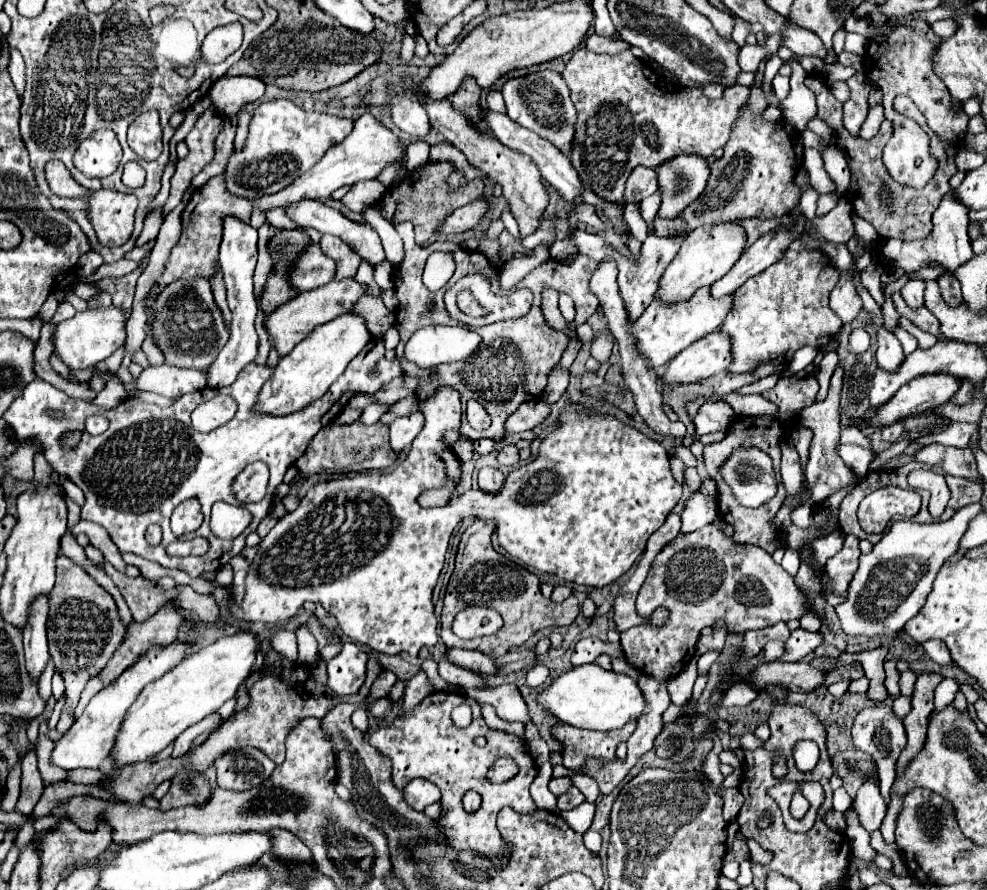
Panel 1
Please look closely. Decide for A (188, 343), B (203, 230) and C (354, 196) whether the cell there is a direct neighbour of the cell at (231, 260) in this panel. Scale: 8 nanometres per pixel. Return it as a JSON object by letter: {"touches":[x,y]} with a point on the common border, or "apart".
{"A":{"touches":[220,349]},"B":{"touches":[222,231]},"C":"apart"}

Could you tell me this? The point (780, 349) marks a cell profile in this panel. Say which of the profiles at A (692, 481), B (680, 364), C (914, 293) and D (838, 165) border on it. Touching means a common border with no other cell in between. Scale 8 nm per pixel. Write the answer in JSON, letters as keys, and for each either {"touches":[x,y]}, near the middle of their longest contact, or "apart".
{"A":"apart","B":{"touches":[730,348]},"C":"apart","D":"apart"}

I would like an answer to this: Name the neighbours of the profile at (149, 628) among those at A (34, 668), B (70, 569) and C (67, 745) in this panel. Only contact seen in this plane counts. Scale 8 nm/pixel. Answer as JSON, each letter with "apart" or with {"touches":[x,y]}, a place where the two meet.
{"A":"apart","B":{"touches":[98,673]},"C":{"touches":[121,674]}}

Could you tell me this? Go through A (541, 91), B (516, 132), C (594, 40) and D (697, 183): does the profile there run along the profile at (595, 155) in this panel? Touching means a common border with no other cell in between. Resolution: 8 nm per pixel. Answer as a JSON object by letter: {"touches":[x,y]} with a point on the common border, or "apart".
{"A":{"touches":[575,111]},"B":{"touches":[575,170]},"C":{"touches":[603,53]},"D":{"touches":[680,155]}}

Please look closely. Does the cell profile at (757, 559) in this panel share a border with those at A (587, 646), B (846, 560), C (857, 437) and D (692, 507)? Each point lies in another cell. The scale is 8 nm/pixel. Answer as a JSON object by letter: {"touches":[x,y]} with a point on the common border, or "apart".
{"A":{"touches":[622,649]},"B":"apart","C":"apart","D":{"touches":[696,529]}}

